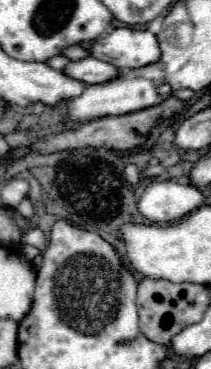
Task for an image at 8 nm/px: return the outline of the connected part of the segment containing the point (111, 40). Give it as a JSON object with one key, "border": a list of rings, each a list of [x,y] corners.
{"border":[[[115,28],[105,38],[99,38],[91,46],[91,56],[109,62],[117,68],[141,68],[155,64],[161,58],[157,36],[149,30]]]}

